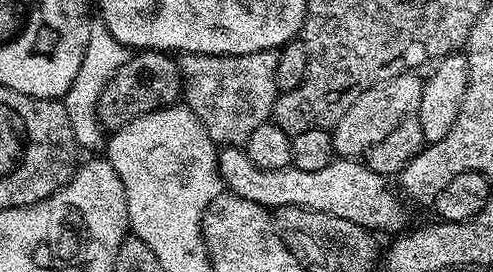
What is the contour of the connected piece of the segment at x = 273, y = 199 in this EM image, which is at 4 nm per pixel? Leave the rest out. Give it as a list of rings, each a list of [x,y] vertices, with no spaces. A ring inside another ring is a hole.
[[[226,148],[218,156],[218,175],[222,177],[225,189],[229,193],[244,196],[244,200],[252,200],[267,208],[302,206],[306,210],[328,212],[332,216],[340,216],[340,220],[352,220],[352,224],[360,224],[365,230],[371,232],[379,232],[378,230],[402,232],[407,229],[406,210],[402,207],[403,199],[397,193],[394,195],[390,191],[390,186],[386,183],[389,181],[383,175],[372,172],[372,168],[368,168],[365,161],[362,160],[338,158],[332,164],[328,164],[328,168],[320,168],[316,172],[300,172],[293,168],[265,170],[256,168],[256,164],[252,164],[252,160],[248,160],[245,149]]]

